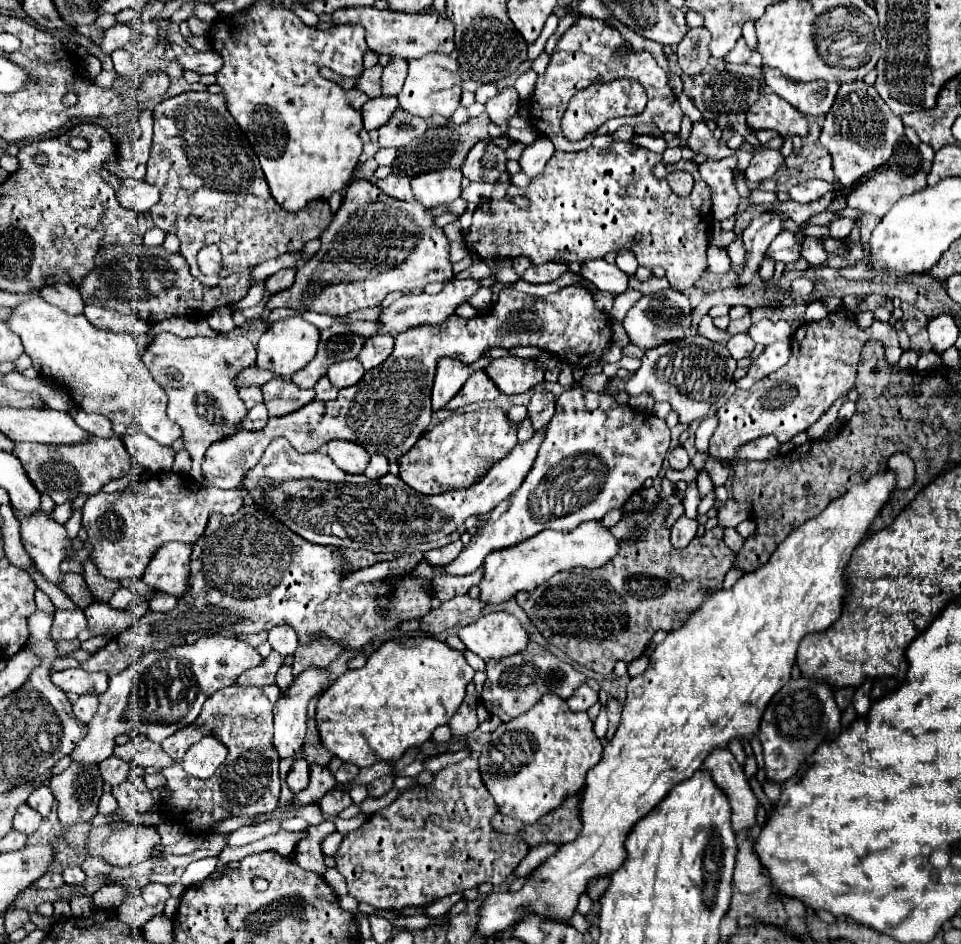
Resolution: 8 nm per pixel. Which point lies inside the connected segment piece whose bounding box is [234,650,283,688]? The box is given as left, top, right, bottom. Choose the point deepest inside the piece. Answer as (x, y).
(264, 674)

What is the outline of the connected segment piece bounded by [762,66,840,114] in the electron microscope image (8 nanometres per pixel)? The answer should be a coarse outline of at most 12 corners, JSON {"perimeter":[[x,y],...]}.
{"perimeter":[[762,66],[774,94],[802,114],[826,114],[838,82],[794,82]]}

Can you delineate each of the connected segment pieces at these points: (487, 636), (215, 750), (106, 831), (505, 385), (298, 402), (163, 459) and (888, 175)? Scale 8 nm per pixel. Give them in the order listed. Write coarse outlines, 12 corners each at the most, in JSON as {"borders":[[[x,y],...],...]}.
{"borders":[[[492,612],[458,630],[480,658],[526,648],[528,632],[510,612]],[[214,734],[188,748],[178,764],[190,776],[208,778],[228,748]],[[156,826],[90,830],[88,850],[112,866],[152,856]],[[494,358],[484,368],[502,394],[544,380],[530,358]],[[284,378],[262,386],[270,416],[292,414],[316,398]],[[144,432],[124,438],[134,466],[170,472],[174,452]],[[876,170],[848,208],[882,218],[896,200],[926,186],[926,172]]]}

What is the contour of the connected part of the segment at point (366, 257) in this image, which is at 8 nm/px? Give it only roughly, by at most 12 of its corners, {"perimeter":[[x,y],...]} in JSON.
{"perimeter":[[348,184],[276,308],[346,316],[452,280],[420,202]]}

